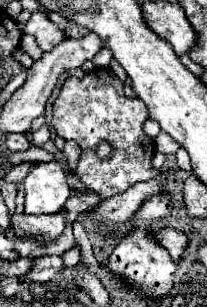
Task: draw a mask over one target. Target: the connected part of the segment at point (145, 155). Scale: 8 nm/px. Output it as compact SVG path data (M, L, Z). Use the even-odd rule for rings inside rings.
M109 68L87 72L81 80L67 78L59 90L59 96L53 102L53 128L57 136L63 140L77 142L83 152L79 160L79 168L75 170L83 184L101 194L101 198L111 198L115 194L125 192L135 182L151 180L159 174L157 168L153 168L151 158L155 154L155 146L149 136L143 132L143 122L147 120L145 104L137 98L127 98L123 92L123 82L117 78L117 88L113 86L113 72ZM145 138L147 138L147 150L145 150ZM101 140L111 140L115 154L113 154L113 166L105 166L105 162L97 160L93 154L95 146Z

